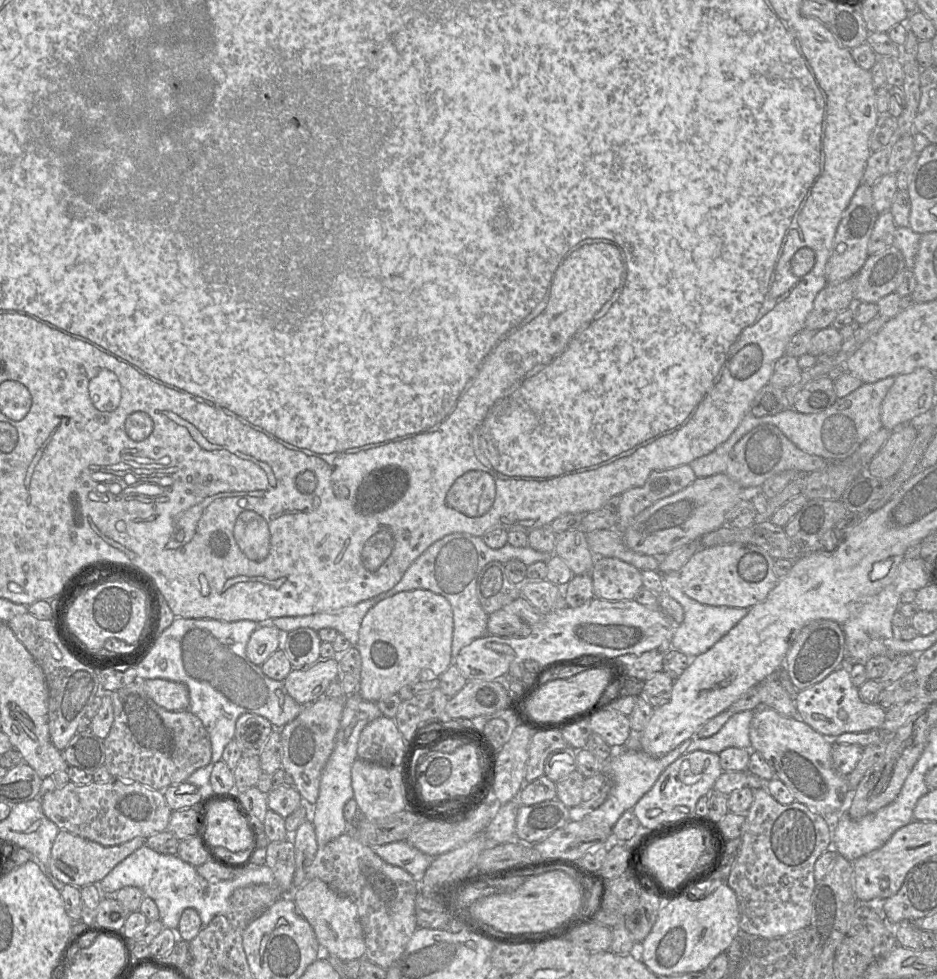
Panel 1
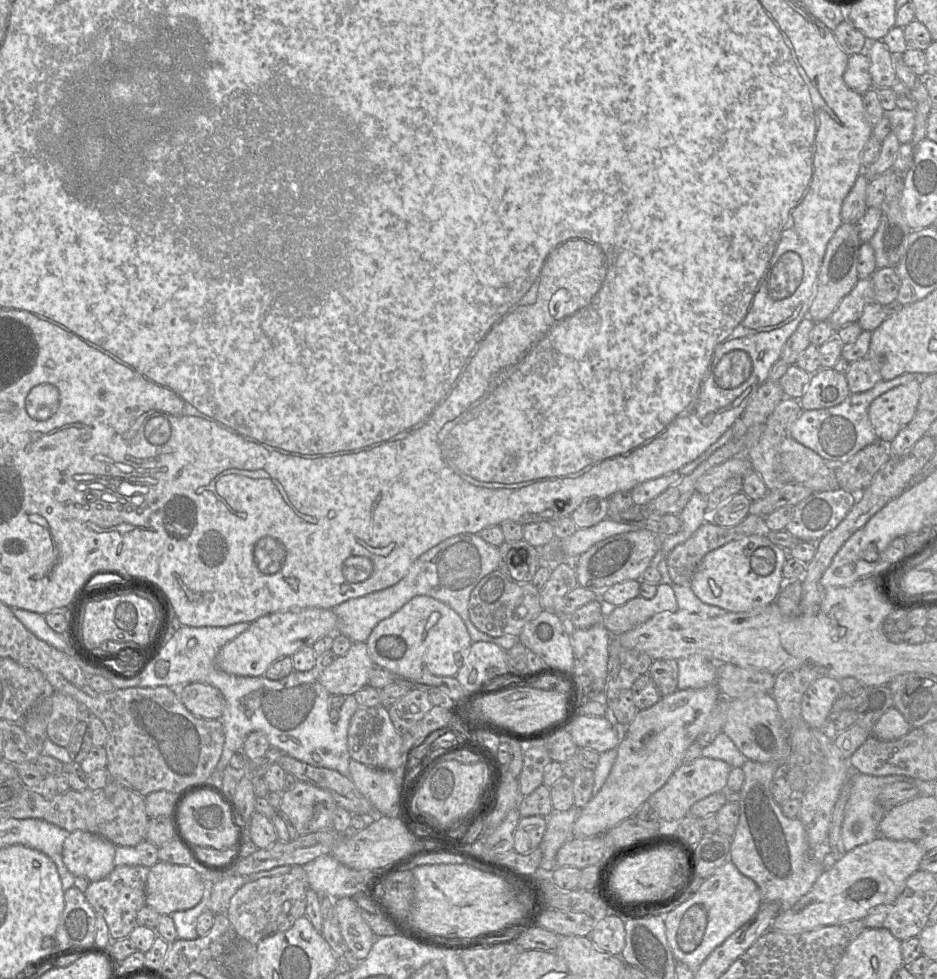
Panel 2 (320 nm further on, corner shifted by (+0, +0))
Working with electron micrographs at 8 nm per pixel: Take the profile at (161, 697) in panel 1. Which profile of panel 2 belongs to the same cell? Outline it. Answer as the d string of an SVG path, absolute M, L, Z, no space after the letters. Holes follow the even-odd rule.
M189 683L178 689L183 705L195 716L219 719L224 709L221 691L206 683Z

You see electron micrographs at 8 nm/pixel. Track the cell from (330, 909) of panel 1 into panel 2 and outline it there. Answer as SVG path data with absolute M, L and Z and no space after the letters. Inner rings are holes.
M352 897L333 899L341 935L353 955L363 961L367 957L374 941L379 937L375 936L369 925L362 918ZM355 945L361 952L356 953L354 951Z

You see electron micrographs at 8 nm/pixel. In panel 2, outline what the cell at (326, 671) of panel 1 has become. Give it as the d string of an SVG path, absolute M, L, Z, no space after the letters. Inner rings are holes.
M354 642L343 656L336 657L327 667L318 668L318 680L331 695L354 695L368 686L373 666L366 643Z

